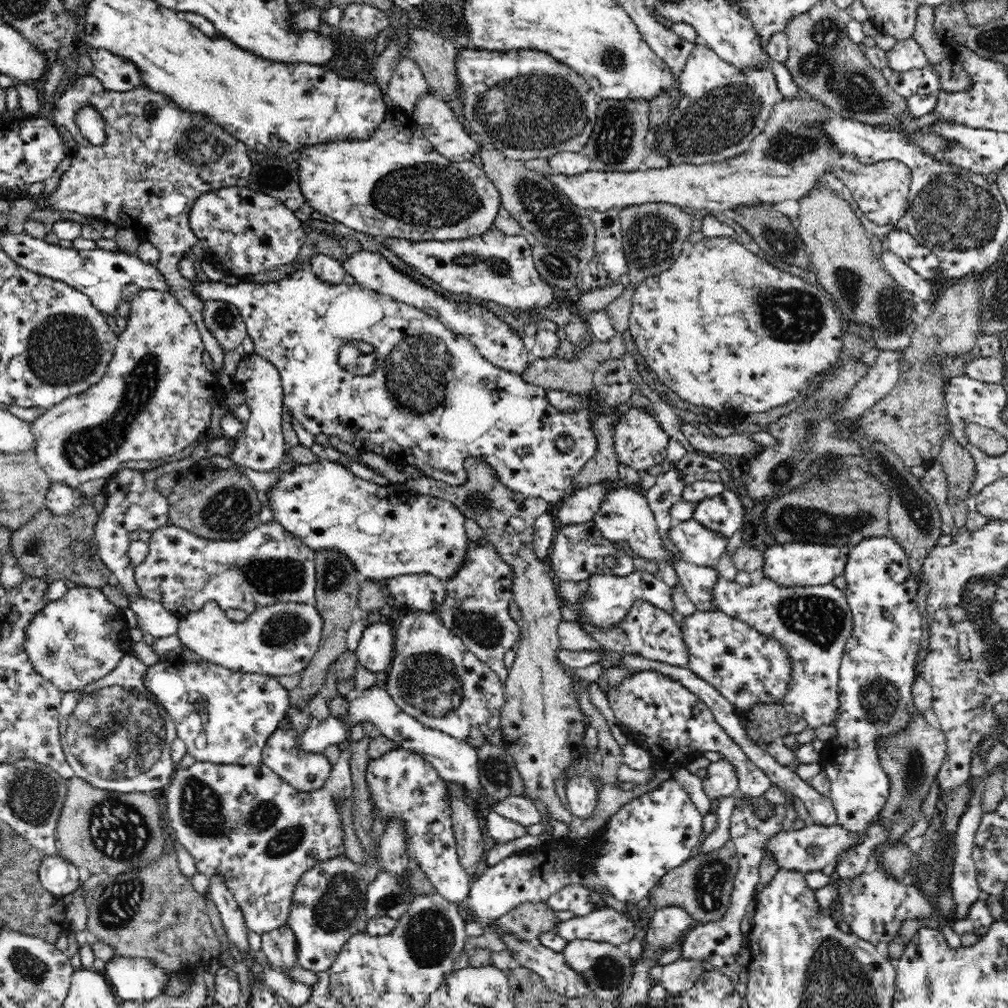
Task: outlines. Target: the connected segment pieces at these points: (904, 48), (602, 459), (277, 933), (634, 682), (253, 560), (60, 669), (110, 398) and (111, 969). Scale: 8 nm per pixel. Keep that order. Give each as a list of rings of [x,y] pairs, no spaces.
[[[913,38],[900,40],[887,51],[890,68],[896,72],[908,72],[930,64],[922,47]]]
[[[616,408],[614,411],[604,412],[593,423],[597,435],[597,453],[574,476],[569,495],[591,484],[619,479],[619,462],[614,452],[614,426],[624,409]]]
[[[287,924],[261,934],[261,951],[273,967],[278,967],[285,974],[292,967],[298,967],[297,938]]]
[[[633,672],[615,686],[606,688],[610,707],[622,725],[628,740],[650,754],[658,769],[680,770],[705,752],[717,752],[736,768],[742,794],[762,797],[773,785],[768,776],[730,739],[706,703],[680,681],[661,672]]]
[[[276,521],[269,523],[260,523],[255,529],[252,529],[249,533],[246,533],[238,541],[222,541],[218,540],[208,540],[194,533],[191,533],[188,530],[184,530],[176,525],[164,525],[158,527],[156,530],[151,532],[151,537],[149,538],[148,543],[148,554],[146,558],[135,567],[135,581],[138,585],[138,588],[141,590],[141,594],[148,599],[152,599],[157,603],[162,603],[162,606],[169,610],[171,613],[177,612],[177,614],[188,614],[193,612],[198,612],[202,610],[202,607],[210,601],[214,601],[218,606],[223,610],[228,610],[228,608],[236,608],[238,610],[246,611],[248,614],[262,608],[262,606],[270,606],[271,603],[276,602],[300,602],[300,603],[311,603],[315,604],[315,594],[317,592],[317,574],[315,571],[315,558],[316,555],[312,549],[309,549],[302,541],[294,537],[290,533],[287,533],[286,530],[282,528],[282,525],[278,524]]]
[[[71,586],[63,597],[46,603],[28,626],[25,651],[34,670],[61,691],[72,692],[104,678],[123,655],[129,654],[131,638],[120,608],[110,604],[101,589]]]
[[[142,289],[134,296],[131,305],[132,309],[130,310],[130,315],[127,316],[127,325],[118,334],[118,342],[116,343],[106,375],[100,382],[90,386],[88,390],[69,396],[57,405],[44,410],[43,414],[31,423],[32,432],[35,436],[34,453],[37,463],[44,470],[44,474],[50,477],[51,481],[78,488],[80,484],[88,482],[88,480],[96,480],[96,478],[108,479],[118,471],[118,467],[122,462],[128,462],[128,460],[160,460],[160,458],[170,457],[176,454],[176,452],[184,450],[186,446],[190,446],[192,442],[204,435],[210,426],[212,406],[216,404],[216,398],[214,398],[214,394],[210,394],[210,388],[216,386],[216,376],[212,376],[210,370],[207,370],[203,364],[202,353],[205,352],[205,348],[198,325],[194,324],[194,319],[187,313],[186,308],[167,292]]]
[[[118,955],[106,963],[104,974],[114,995],[123,1001],[150,1001],[160,997],[165,994],[169,978],[172,977],[152,960]]]

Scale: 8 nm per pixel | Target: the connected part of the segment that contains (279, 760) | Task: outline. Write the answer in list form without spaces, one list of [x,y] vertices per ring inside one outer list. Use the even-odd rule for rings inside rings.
[[[290,706],[286,714],[288,719],[288,726],[280,726],[276,732],[266,742],[265,749],[262,752],[261,760],[266,766],[278,774],[286,783],[289,783],[295,790],[299,792],[316,792],[329,780],[328,772],[331,772],[328,758],[324,753],[322,754],[307,754],[298,743],[300,735],[302,735],[308,727],[310,727],[311,720],[308,712],[300,711],[294,706]]]

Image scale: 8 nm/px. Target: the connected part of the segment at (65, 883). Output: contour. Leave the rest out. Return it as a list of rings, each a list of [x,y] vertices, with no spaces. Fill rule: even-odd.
[[[44,856],[38,874],[41,885],[56,896],[70,894],[80,886],[78,867],[59,856]]]

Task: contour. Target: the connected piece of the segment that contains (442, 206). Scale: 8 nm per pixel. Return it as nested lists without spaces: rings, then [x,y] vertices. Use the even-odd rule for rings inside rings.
[[[385,96],[388,114],[370,140],[334,141],[326,146],[310,145],[296,155],[299,185],[306,202],[320,214],[334,218],[346,227],[372,235],[376,239],[404,239],[412,242],[461,241],[486,234],[494,228],[494,218],[501,206],[494,183],[471,159],[452,162],[439,155],[423,135],[411,113],[398,108]]]

